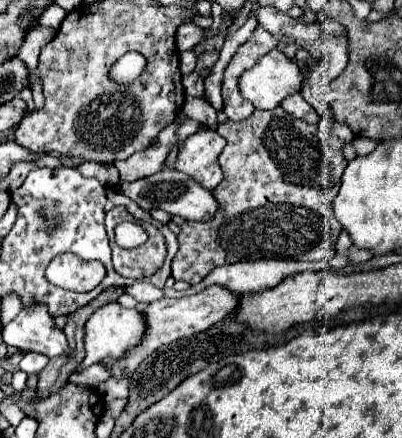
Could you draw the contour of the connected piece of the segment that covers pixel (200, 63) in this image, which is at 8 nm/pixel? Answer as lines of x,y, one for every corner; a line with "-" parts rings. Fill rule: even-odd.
215,50
211,52
205,52
199,56
199,60
197,60
197,72
203,68
203,70
211,70
211,66
218,61
220,56
220,52

